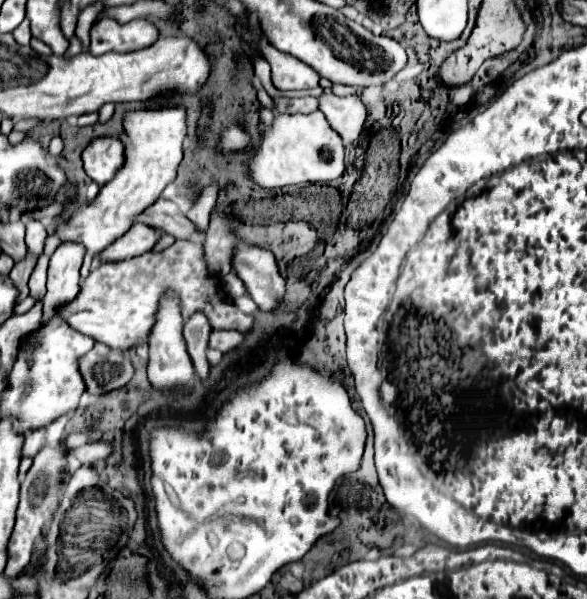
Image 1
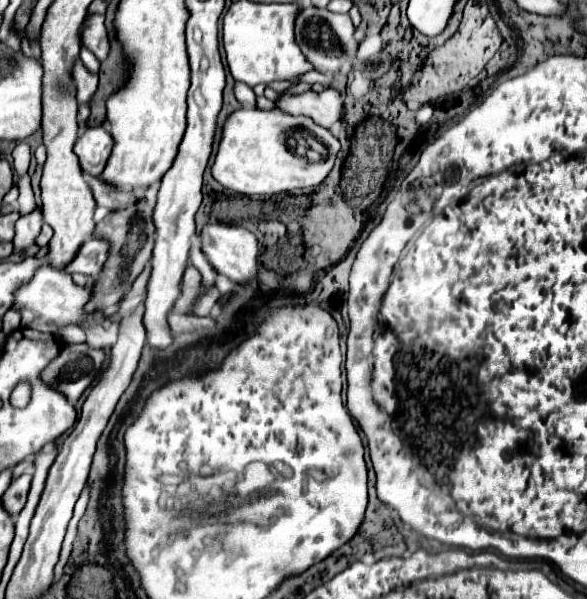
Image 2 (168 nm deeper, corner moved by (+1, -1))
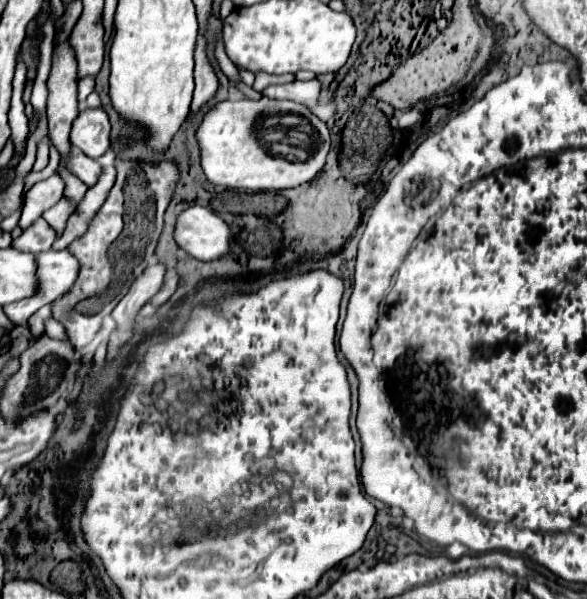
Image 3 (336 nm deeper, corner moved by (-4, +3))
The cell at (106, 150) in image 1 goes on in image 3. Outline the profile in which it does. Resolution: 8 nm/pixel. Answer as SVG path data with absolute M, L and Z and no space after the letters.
M85 109L77 115L71 127L71 143L73 147L81 149L87 157L99 159L109 149L109 117L107 113L97 109Z

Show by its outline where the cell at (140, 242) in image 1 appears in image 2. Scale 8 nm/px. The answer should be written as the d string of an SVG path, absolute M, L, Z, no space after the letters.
M92 237L80 247L76 259L66 267L66 273L78 271L78 273L86 273L90 277L98 275L108 259L108 253L110 253L110 243L104 239Z

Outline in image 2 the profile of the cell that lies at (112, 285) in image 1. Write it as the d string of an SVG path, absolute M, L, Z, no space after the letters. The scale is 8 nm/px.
M44 263L44 267L32 277L32 281L24 285L20 291L16 291L16 305L12 305L12 309L18 309L22 313L22 327L48 331L54 335L58 329L66 325L78 325L78 327L94 325L94 321L102 317L102 311L86 311L86 305L92 299L94 281L96 277L86 285L76 285L68 273L56 271Z

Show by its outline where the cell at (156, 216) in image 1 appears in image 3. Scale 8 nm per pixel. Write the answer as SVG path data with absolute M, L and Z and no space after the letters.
M73 147L73 151L71 151L67 161L71 161L71 173L77 175L83 183L87 183L89 187L97 183L97 179L101 175L99 161L89 159L83 151L77 151L77 147Z

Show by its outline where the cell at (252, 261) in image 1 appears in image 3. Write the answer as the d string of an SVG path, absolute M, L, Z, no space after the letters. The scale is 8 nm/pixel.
M191 205L179 213L173 237L177 245L191 257L213 261L229 253L229 241L233 235L225 221L219 219L211 209Z

